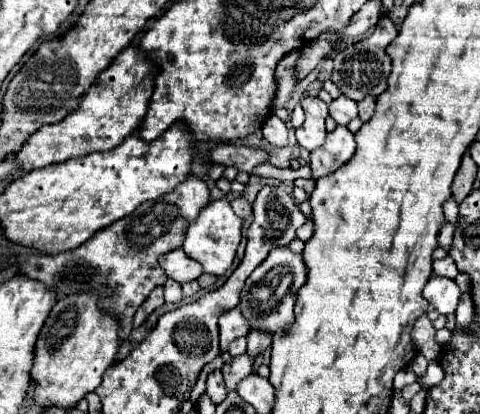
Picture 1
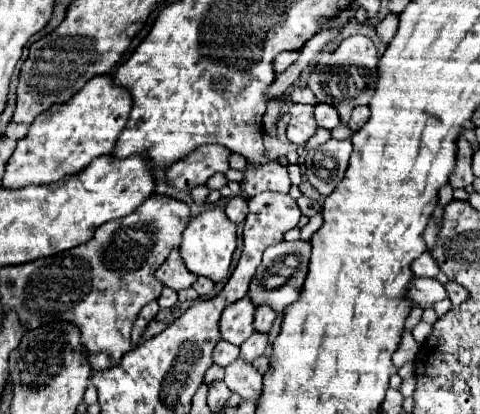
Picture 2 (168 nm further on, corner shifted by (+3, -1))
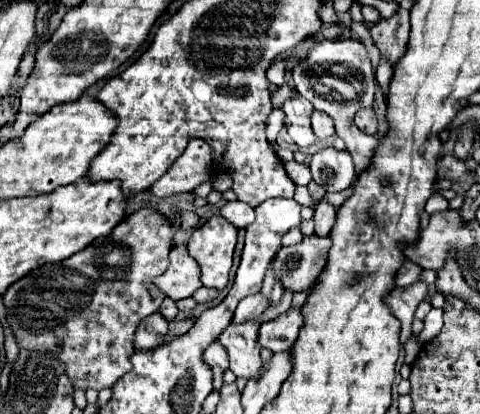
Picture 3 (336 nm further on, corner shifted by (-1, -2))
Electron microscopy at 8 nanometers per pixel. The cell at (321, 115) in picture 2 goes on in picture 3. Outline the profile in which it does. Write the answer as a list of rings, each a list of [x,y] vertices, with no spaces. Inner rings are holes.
[[[314,111],[312,113],[312,129],[314,129],[318,139],[328,139],[328,137],[336,135],[334,121],[330,119],[330,115],[326,115],[322,111]]]

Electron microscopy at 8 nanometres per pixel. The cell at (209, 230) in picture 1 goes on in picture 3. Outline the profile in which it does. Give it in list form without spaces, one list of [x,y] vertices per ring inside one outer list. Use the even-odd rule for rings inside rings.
[[[214,215],[194,229],[188,241],[188,251],[196,259],[202,271],[200,279],[206,287],[220,291],[228,285],[234,247],[236,227],[222,219],[222,215]]]

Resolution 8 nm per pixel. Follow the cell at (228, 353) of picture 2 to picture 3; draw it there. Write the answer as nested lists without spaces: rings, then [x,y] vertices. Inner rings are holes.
[[[212,343],[206,351],[204,351],[204,359],[206,363],[212,367],[214,390],[220,390],[222,387],[222,373],[228,369],[228,359],[226,359],[226,349],[222,347],[222,343]]]

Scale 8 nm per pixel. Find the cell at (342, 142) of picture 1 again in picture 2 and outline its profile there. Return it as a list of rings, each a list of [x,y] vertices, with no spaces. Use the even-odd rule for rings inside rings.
[[[328,140],[312,148],[306,154],[306,176],[308,182],[322,194],[328,196],[338,182],[342,182],[344,172],[348,168],[348,158],[352,152],[350,140]]]

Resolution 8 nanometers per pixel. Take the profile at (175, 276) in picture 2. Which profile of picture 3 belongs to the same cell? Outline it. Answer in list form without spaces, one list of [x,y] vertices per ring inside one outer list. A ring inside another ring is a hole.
[[[186,245],[172,247],[170,267],[166,269],[166,273],[162,273],[162,275],[158,275],[158,279],[154,279],[154,285],[158,285],[158,289],[174,301],[190,297],[196,289],[202,287],[200,269],[198,269],[196,261],[188,255]]]

